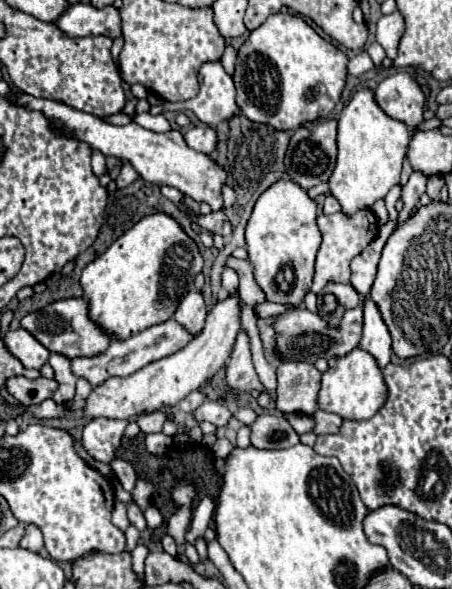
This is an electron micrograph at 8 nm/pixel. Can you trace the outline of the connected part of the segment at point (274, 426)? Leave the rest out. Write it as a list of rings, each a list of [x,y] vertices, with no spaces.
[[[262,413],[250,425],[252,427],[252,445],[258,449],[286,449],[300,443],[300,435],[294,427],[276,413]]]

